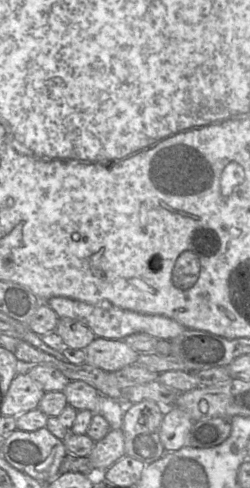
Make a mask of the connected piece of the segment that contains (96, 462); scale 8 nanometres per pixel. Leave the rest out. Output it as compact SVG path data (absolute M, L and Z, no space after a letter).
M118 428L111 430L103 439L96 441L88 457L95 470L105 471L124 455L124 433L121 428Z

